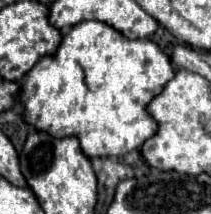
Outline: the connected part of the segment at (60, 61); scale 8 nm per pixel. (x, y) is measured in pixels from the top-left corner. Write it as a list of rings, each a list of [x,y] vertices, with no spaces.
[[[81,21],[81,23],[73,25],[69,33],[63,35],[63,39],[61,39],[61,43],[57,47],[57,53],[55,55],[41,57],[35,63],[35,67],[19,83],[19,103],[23,105],[23,121],[27,125],[35,127],[37,131],[45,131],[45,133],[49,133],[51,137],[57,137],[57,139],[61,139],[61,137],[75,137],[79,141],[79,147],[81,147],[83,155],[89,157],[89,159],[93,159],[93,157],[109,157],[109,159],[115,159],[115,157],[119,157],[119,155],[123,155],[127,151],[139,149],[141,147],[141,141],[147,141],[149,137],[153,137],[153,129],[157,129],[157,125],[153,125],[153,119],[145,113],[145,105],[157,93],[161,93],[161,89],[173,77],[173,73],[175,73],[175,69],[173,69],[173,65],[169,61],[169,55],[163,53],[153,41],[149,41],[149,39],[133,39],[133,41],[129,41],[127,37],[121,37],[121,33],[117,33],[115,29],[109,29],[109,25],[105,25],[101,21]]]

